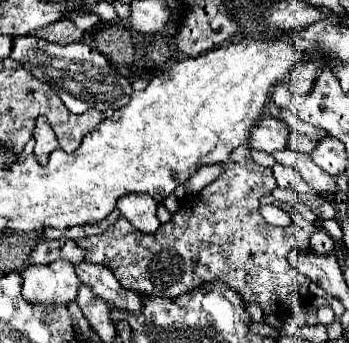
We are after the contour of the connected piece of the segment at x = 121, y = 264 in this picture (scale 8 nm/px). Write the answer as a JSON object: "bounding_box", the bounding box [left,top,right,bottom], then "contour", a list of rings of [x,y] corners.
{"bounding_box":[77,146,309,314],"contour":[[[239,146],[231,152],[229,160],[223,164],[223,174],[215,182],[211,182],[211,186],[205,186],[201,192],[197,192],[185,206],[181,206],[181,210],[173,214],[173,220],[169,224],[159,226],[155,234],[143,234],[135,230],[131,222],[127,222],[127,218],[119,216],[119,220],[111,224],[103,234],[81,238],[77,242],[87,250],[85,262],[107,266],[123,288],[133,290],[137,294],[175,298],[189,290],[195,290],[205,282],[221,280],[231,290],[239,292],[245,304],[257,302],[265,314],[275,312],[275,304],[279,304],[283,310],[291,310],[307,304],[309,278],[299,274],[299,270],[295,270],[289,264],[287,254],[293,248],[307,248],[309,232],[301,230],[295,224],[289,224],[285,228],[275,228],[263,220],[259,212],[259,198],[263,194],[271,194],[275,188],[277,182],[273,178],[271,168],[257,166],[251,158],[251,150]]]}

